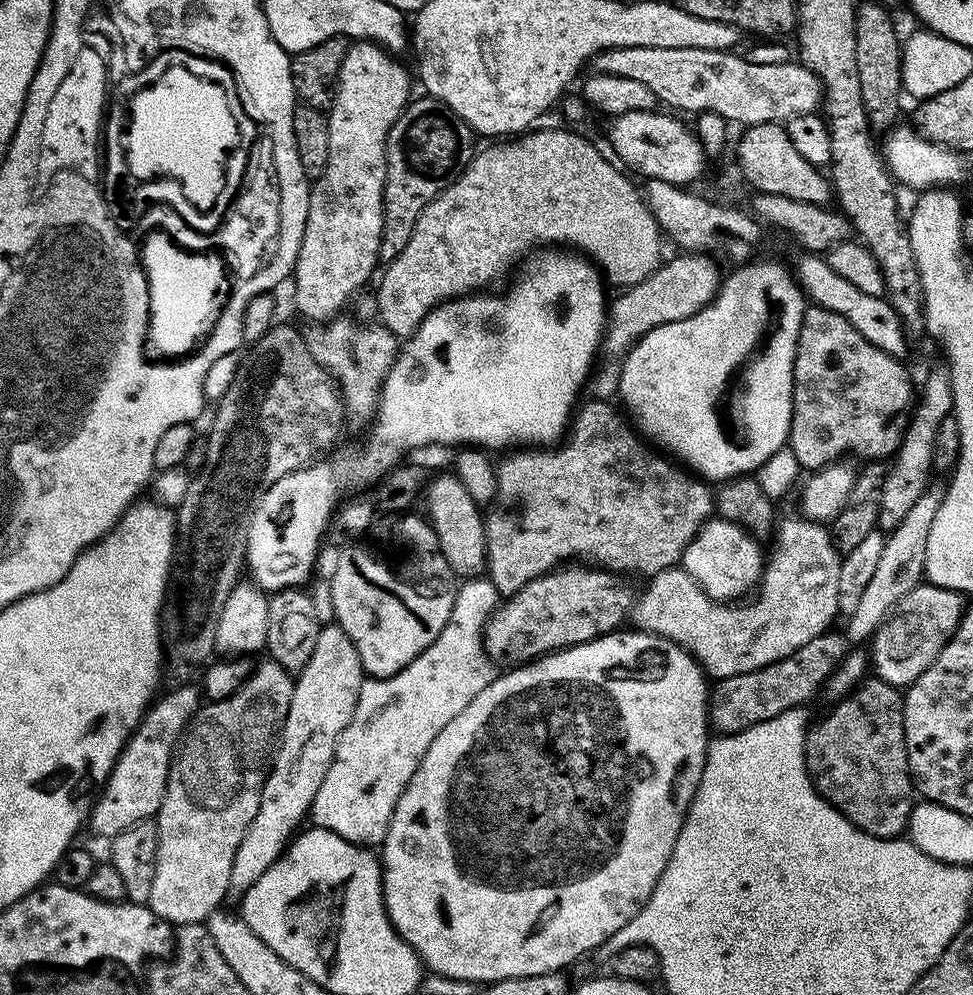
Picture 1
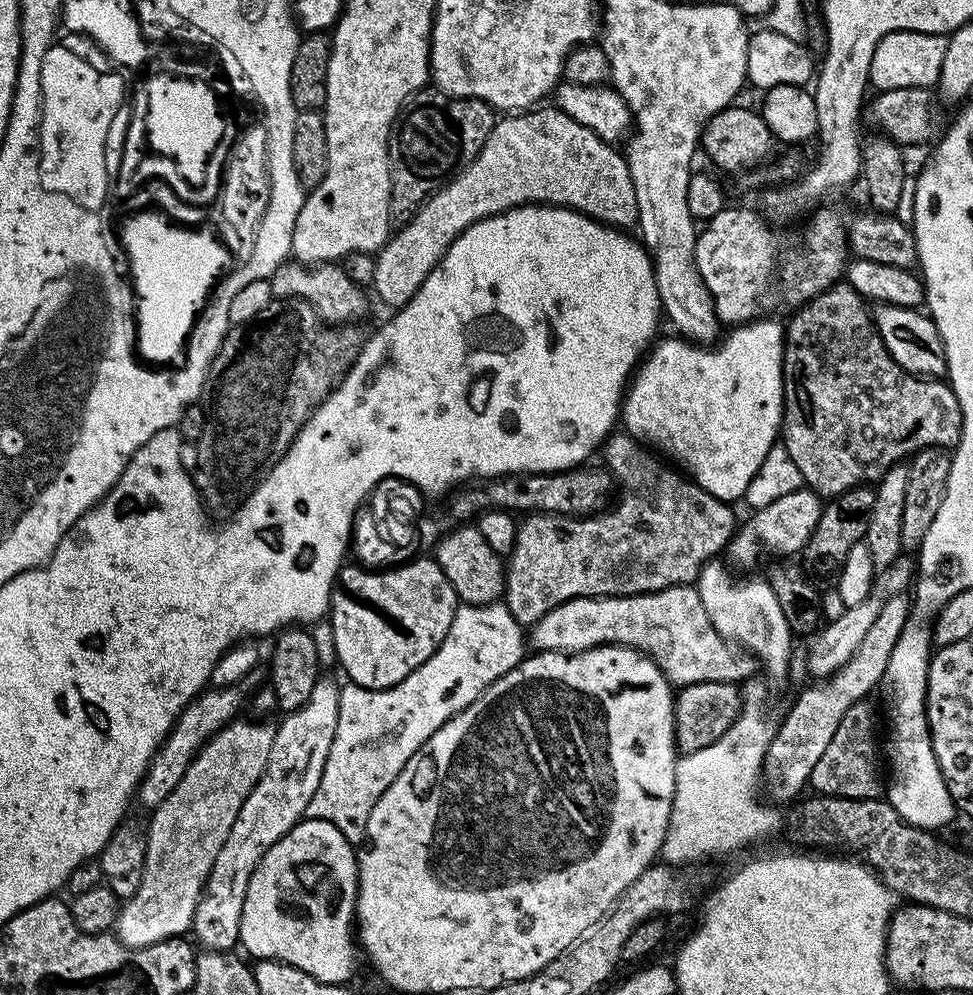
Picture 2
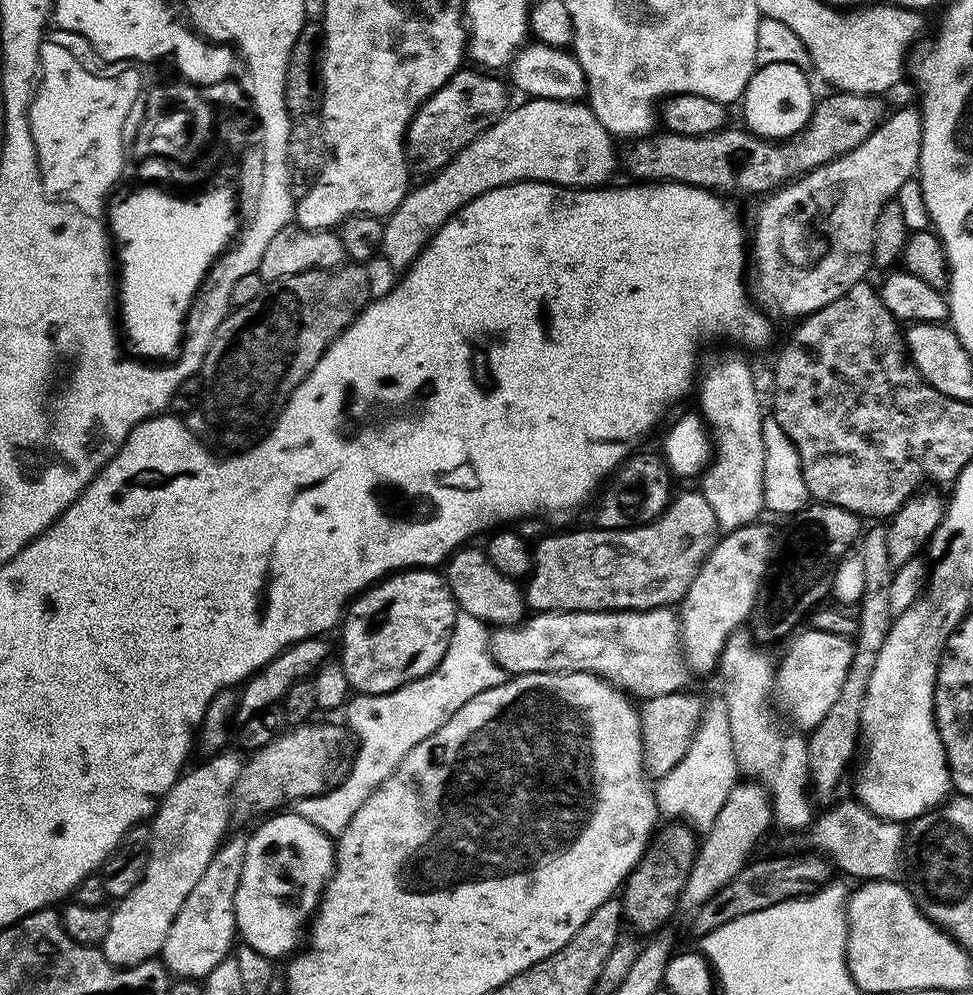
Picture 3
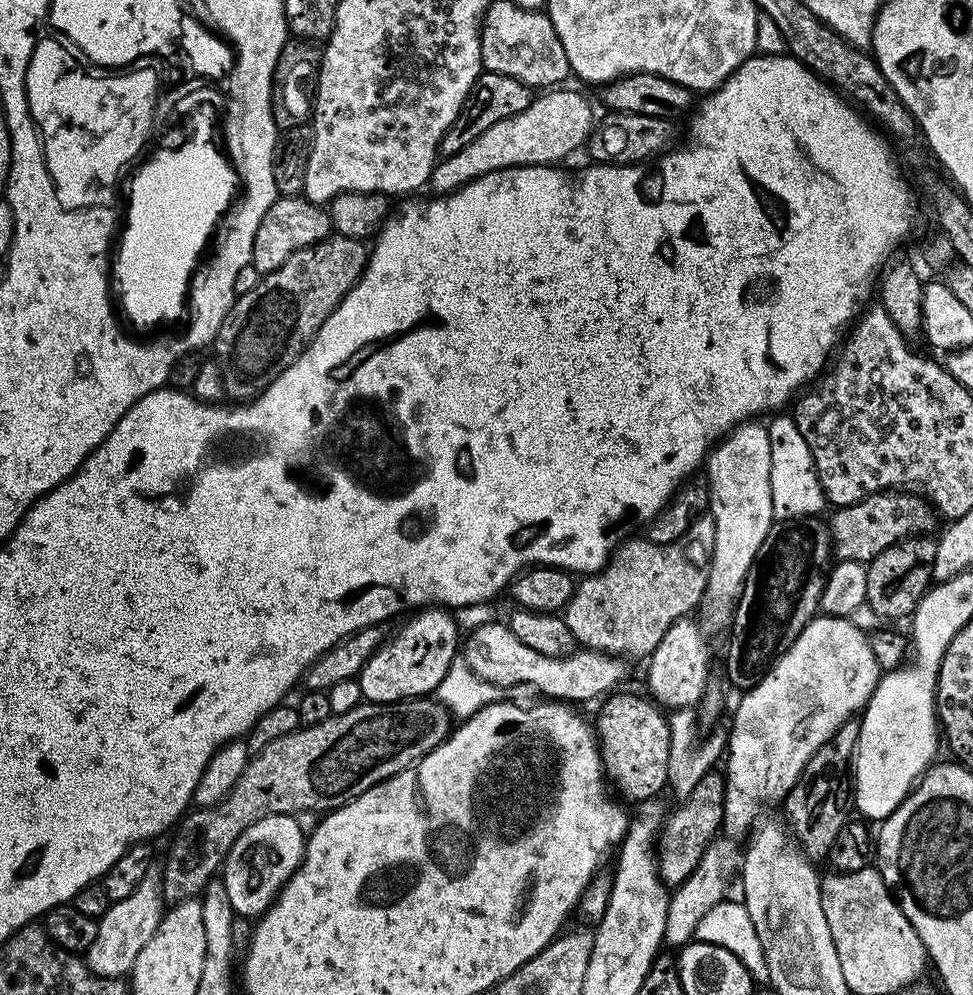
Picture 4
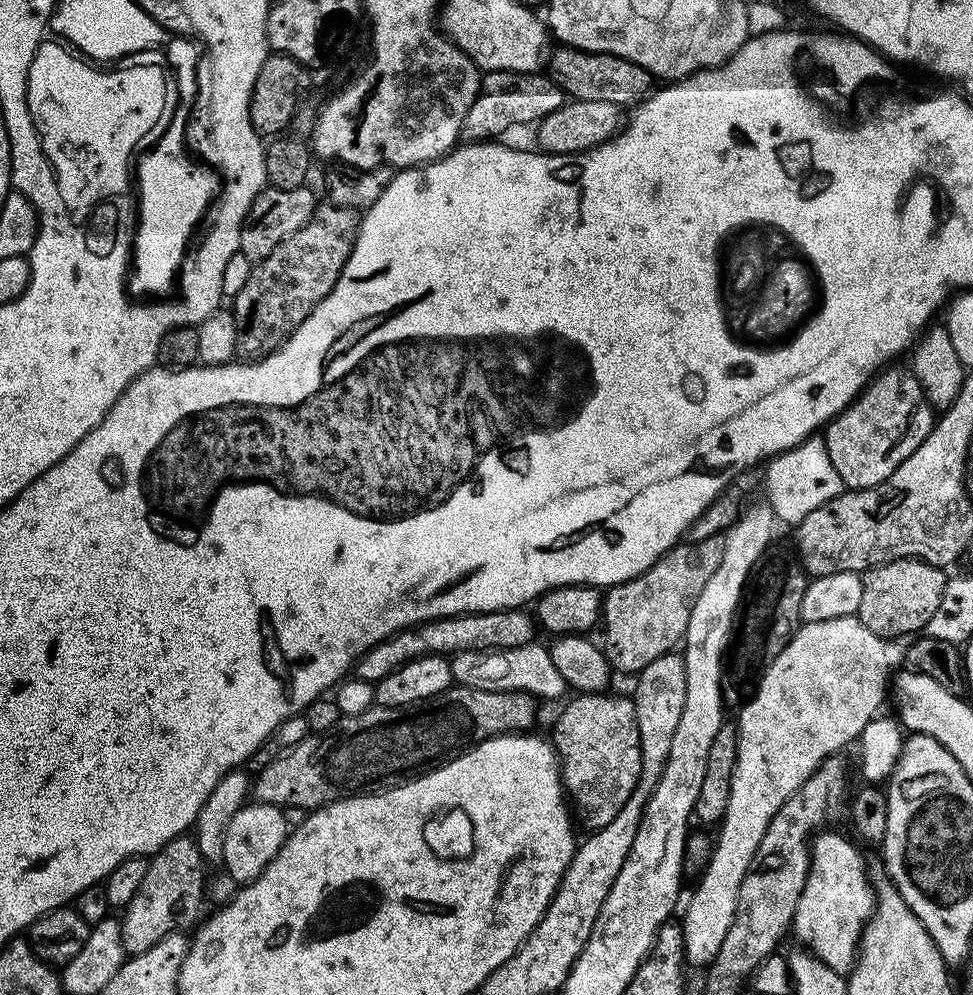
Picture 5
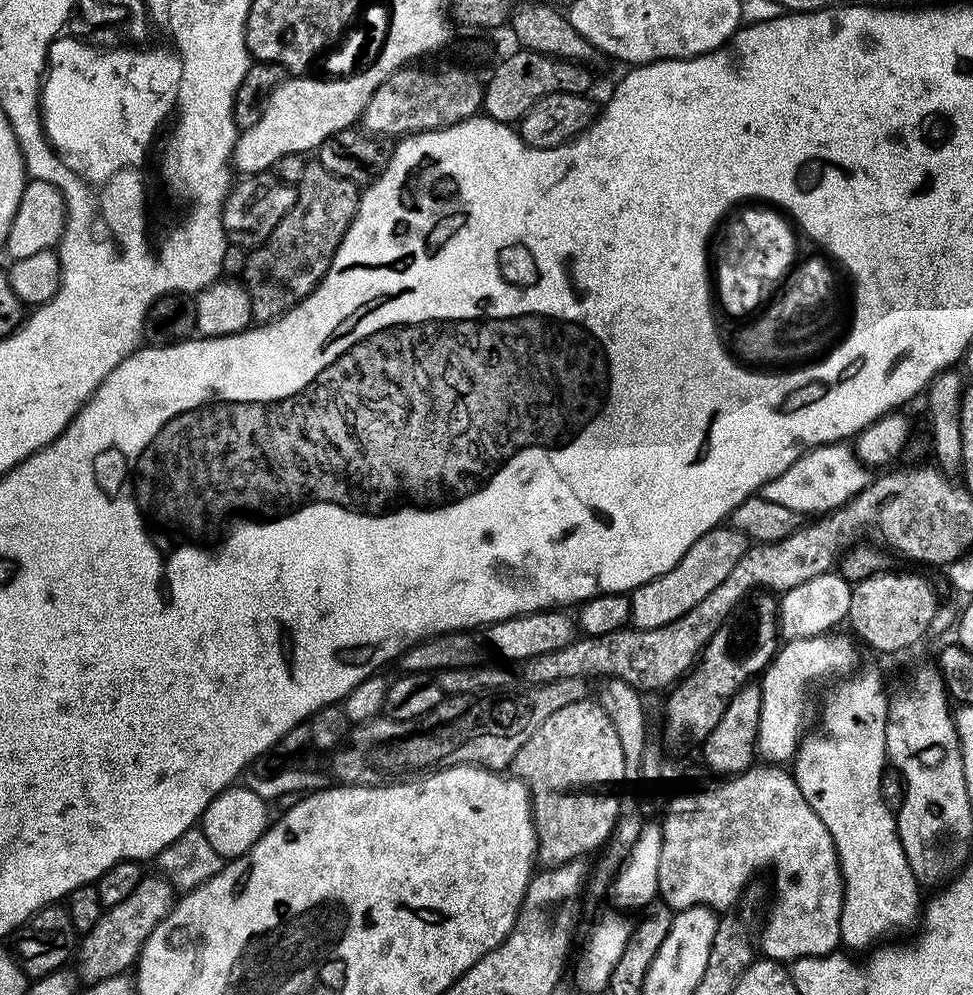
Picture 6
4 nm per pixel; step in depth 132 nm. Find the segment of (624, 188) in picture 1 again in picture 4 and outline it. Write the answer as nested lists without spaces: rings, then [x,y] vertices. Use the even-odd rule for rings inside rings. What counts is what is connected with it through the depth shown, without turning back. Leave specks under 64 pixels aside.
[[[548,90],[543,94],[537,95],[530,102],[530,106],[526,106],[526,110],[522,110],[522,114],[514,114],[510,118],[502,118],[502,122],[494,122],[494,126],[490,126],[490,130],[485,130],[483,134],[478,134],[478,138],[474,138],[474,142],[470,142],[470,146],[462,146],[462,150],[458,150],[458,154],[453,156],[445,156],[437,163],[436,167],[432,170],[432,179],[430,181],[430,188],[433,188],[433,193],[447,194],[454,192],[456,189],[461,188],[464,184],[468,184],[471,180],[477,180],[479,176],[485,176],[491,172],[497,172],[503,168],[521,168],[522,166],[530,166],[531,164],[547,164],[549,166],[559,165],[560,160],[564,160],[571,154],[575,148],[583,149],[588,143],[588,137],[592,135],[594,127],[594,119],[592,120],[592,108],[588,105],[588,100],[584,96],[579,96],[576,92],[560,92],[564,90]]]

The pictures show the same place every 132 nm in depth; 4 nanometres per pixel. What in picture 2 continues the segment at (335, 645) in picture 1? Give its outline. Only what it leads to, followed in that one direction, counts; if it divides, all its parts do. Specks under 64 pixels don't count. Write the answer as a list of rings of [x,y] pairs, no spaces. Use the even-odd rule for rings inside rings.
[[[322,678],[314,686],[314,691],[310,693],[310,702],[306,702],[306,706],[302,706],[298,710],[287,713],[283,717],[284,721],[278,724],[276,728],[276,736],[272,740],[270,746],[270,758],[266,762],[266,770],[262,770],[262,778],[258,778],[258,782],[254,786],[254,790],[250,790],[250,798],[246,798],[246,802],[242,802],[242,810],[238,810],[238,818],[234,818],[234,826],[230,826],[230,834],[226,834],[226,842],[222,842],[222,850],[218,850],[218,858],[214,858],[214,866],[208,875],[208,881],[204,883],[204,895],[200,897],[198,906],[194,910],[194,918],[192,919],[191,935],[196,935],[195,943],[201,949],[209,952],[226,952],[235,949],[240,944],[240,927],[242,926],[242,902],[246,902],[246,886],[250,882],[250,874],[254,874],[254,870],[258,866],[258,862],[262,858],[262,854],[266,854],[266,850],[270,850],[270,846],[274,846],[274,842],[278,842],[278,838],[282,838],[288,833],[293,826],[299,824],[305,819],[308,811],[308,803],[310,798],[314,798],[314,790],[318,790],[318,782],[322,782],[322,770],[326,766],[326,754],[330,754],[330,742],[334,742],[334,730],[338,726],[338,702],[340,701],[341,685],[335,684],[328,678]]]

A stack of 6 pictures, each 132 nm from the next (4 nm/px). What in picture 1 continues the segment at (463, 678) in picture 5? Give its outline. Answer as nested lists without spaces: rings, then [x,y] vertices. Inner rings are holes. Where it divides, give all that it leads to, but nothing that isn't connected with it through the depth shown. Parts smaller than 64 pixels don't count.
[[[796,516],[789,520],[781,519],[775,525],[774,539],[771,541],[772,553],[767,553],[764,574],[760,577],[758,591],[755,593],[756,600],[749,599],[740,603],[711,600],[702,586],[698,586],[698,582],[694,582],[694,578],[690,578],[683,567],[677,566],[662,570],[647,581],[648,589],[641,596],[639,593],[635,597],[630,613],[631,623],[636,623],[633,625],[639,631],[652,632],[679,644],[692,653],[692,657],[700,663],[709,677],[716,680],[746,674],[794,654],[794,650],[806,646],[810,638],[818,638],[818,634],[833,627],[832,619],[837,619],[840,610],[838,570],[842,559],[831,531],[823,523]]]

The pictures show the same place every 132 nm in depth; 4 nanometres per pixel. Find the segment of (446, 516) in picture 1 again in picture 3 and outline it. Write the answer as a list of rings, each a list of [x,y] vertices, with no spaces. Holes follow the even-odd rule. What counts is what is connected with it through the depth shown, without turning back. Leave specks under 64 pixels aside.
[[[466,546],[447,561],[446,579],[450,590],[456,599],[457,609],[474,618],[478,618],[483,624],[511,628],[519,625],[525,619],[526,596],[515,579],[502,570],[494,570],[494,566],[488,561],[487,551],[480,552],[473,546]]]

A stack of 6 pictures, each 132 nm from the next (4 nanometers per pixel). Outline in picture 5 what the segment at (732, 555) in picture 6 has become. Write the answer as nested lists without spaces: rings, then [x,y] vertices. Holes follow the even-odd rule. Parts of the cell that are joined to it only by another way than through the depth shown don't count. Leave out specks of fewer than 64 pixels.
[[[723,535],[711,536],[693,544],[681,542],[665,552],[642,574],[621,584],[611,585],[603,593],[604,611],[602,647],[608,663],[617,673],[638,674],[654,658],[662,658],[683,641],[686,626],[690,626],[690,610],[698,602],[698,594],[710,582],[710,574],[722,562]]]

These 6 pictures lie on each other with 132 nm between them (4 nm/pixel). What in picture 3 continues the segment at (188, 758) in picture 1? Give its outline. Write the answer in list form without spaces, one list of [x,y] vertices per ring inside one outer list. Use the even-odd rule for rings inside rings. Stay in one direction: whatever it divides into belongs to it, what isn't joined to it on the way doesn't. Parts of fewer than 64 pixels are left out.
[[[231,750],[221,751],[219,754],[208,758],[205,764],[200,764],[196,769],[185,771],[175,786],[165,794],[150,820],[150,846],[148,847],[148,865],[134,890],[126,894],[112,908],[110,918],[110,931],[102,945],[102,951],[106,959],[117,968],[129,968],[135,964],[141,964],[144,960],[153,959],[159,953],[160,947],[166,942],[166,934],[178,914],[182,910],[182,902],[194,890],[198,878],[210,866],[210,858],[220,847],[225,837],[224,830],[228,826],[228,820],[232,815],[232,791],[236,785],[236,779],[240,776],[242,760],[235,756]]]

